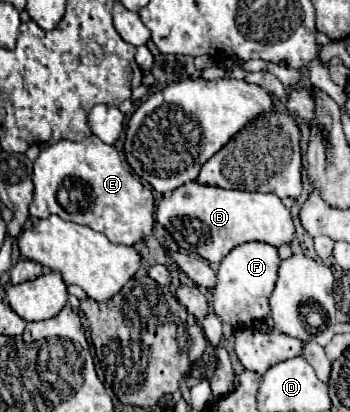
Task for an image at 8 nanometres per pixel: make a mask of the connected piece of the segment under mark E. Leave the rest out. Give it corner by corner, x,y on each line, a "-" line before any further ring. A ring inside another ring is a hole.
87,137
81,143
57,141
39,153
33,163
33,203
29,205
29,215
35,219
45,219
47,215
59,215
65,221
73,221
103,233
111,243
133,247
147,241
153,229
153,193
139,181
139,177
129,169
127,161
121,159
115,147
101,143
97,137
-
65,179
77,179
79,187
87,193
85,207
79,201
71,201
67,207
57,199
57,193

